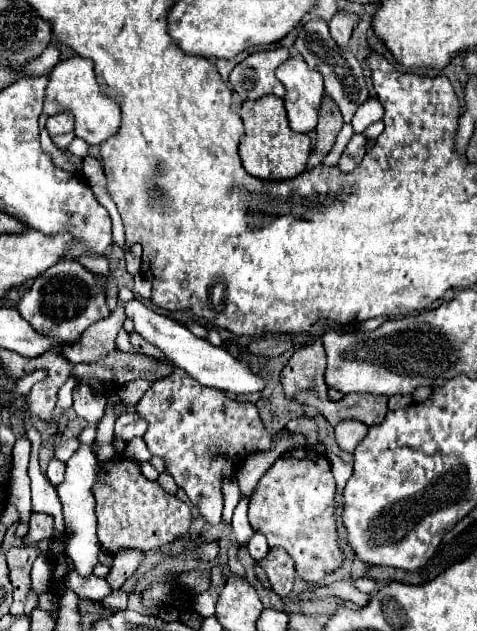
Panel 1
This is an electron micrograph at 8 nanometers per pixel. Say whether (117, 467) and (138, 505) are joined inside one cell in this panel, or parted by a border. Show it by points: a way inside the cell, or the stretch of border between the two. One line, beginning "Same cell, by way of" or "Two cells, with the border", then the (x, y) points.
Same cell, by way of (131, 488), (133, 505)

